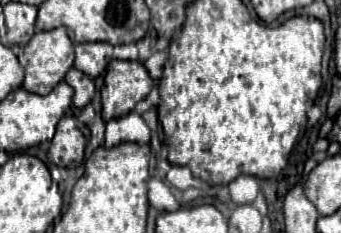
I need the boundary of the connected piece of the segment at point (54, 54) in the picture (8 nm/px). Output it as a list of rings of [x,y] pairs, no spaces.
[[[65,28],[35,32],[23,50],[23,88],[33,94],[49,94],[67,74],[75,60],[75,44]]]

